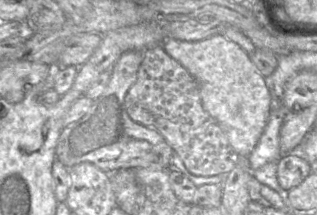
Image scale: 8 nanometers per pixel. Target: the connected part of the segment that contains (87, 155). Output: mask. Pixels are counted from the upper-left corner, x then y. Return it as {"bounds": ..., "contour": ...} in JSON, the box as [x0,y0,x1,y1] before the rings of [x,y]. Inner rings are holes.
{"bounds":[56,51,173,173],"contour":[[[126,51],[110,69],[110,80],[104,92],[93,101],[88,112],[78,121],[63,128],[56,145],[56,159],[66,168],[89,162],[105,173],[111,173],[119,169],[149,168],[163,170],[172,168],[171,159],[173,149],[164,137],[155,129],[134,122],[125,109],[125,97],[137,79],[138,69],[143,60],[143,51]]]}

